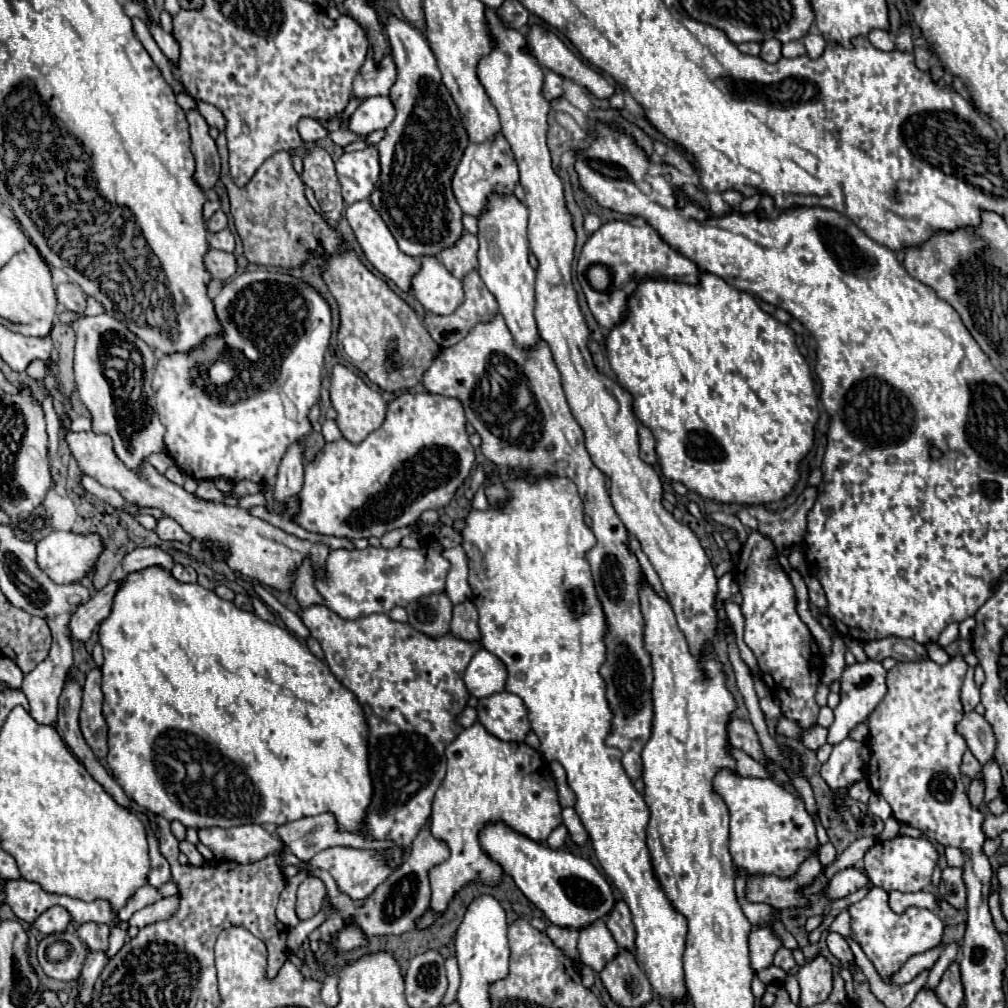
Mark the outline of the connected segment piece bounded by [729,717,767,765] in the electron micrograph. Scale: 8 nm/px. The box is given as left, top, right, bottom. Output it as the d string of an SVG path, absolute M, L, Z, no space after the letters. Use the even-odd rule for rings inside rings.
M737 717L729 721L729 741L735 749L745 751L749 757L753 757L761 765L763 765L763 759L767 759L753 725L747 721L741 721Z

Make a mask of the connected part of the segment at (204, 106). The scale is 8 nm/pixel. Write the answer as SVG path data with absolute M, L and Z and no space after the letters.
M195 99L195 103L197 103L197 111L205 117L205 121L209 123L209 127L215 127L215 129L223 131L223 127L225 127L223 113L221 113L217 107L211 107L209 103L203 103L203 101L199 101L199 99Z

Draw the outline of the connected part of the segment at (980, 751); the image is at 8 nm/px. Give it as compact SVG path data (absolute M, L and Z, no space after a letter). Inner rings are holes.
M975 711L965 713L961 723L957 725L957 731L967 739L967 747L973 751L981 765L985 765L993 757L995 737L991 725L985 721L983 715L977 715Z

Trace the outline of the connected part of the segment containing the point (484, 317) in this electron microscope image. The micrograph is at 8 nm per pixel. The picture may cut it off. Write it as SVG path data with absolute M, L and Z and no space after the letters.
M471 271L463 279L463 291L465 303L453 315L437 317L427 313L425 317L425 327L439 347L453 347L471 333L471 327L487 323L497 315L497 301L477 271Z

